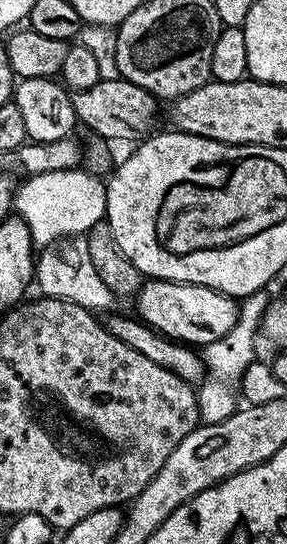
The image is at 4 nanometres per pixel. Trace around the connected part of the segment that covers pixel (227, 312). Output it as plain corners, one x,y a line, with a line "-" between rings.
150,279
136,294
137,316
155,332
191,347
203,347
223,339
236,324
239,302
203,285

